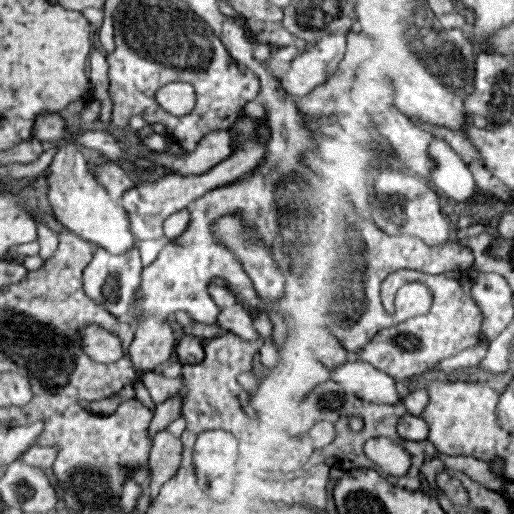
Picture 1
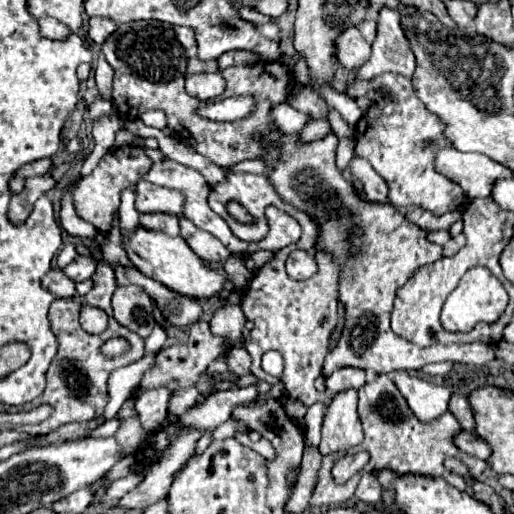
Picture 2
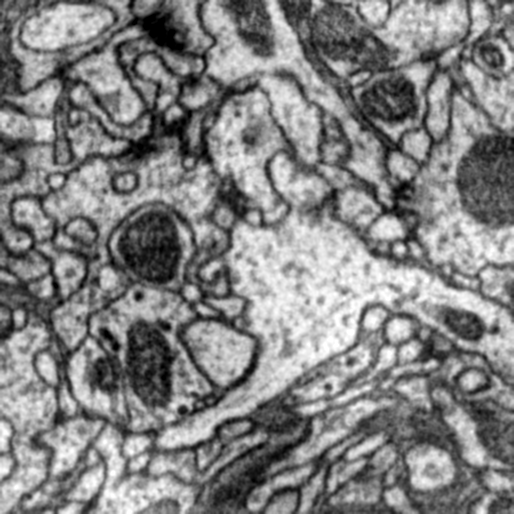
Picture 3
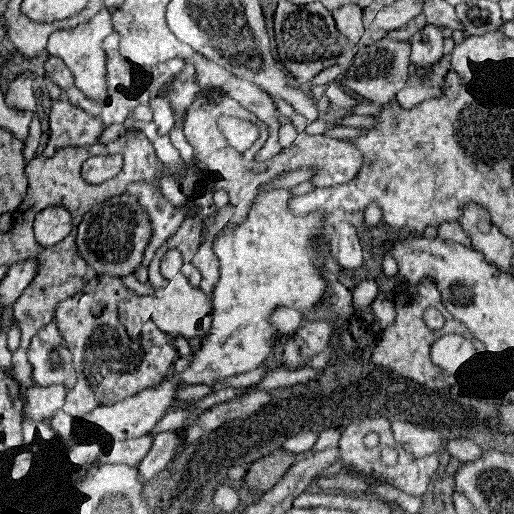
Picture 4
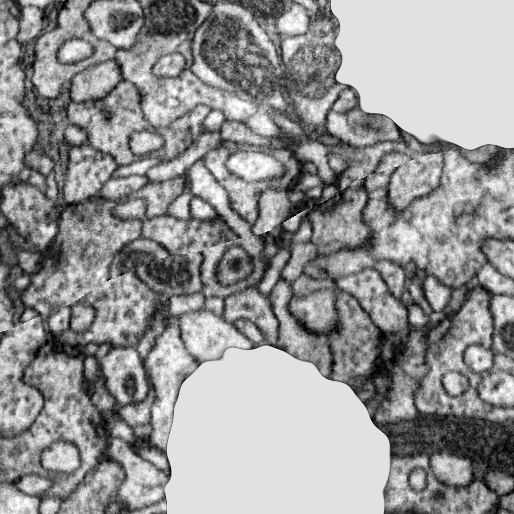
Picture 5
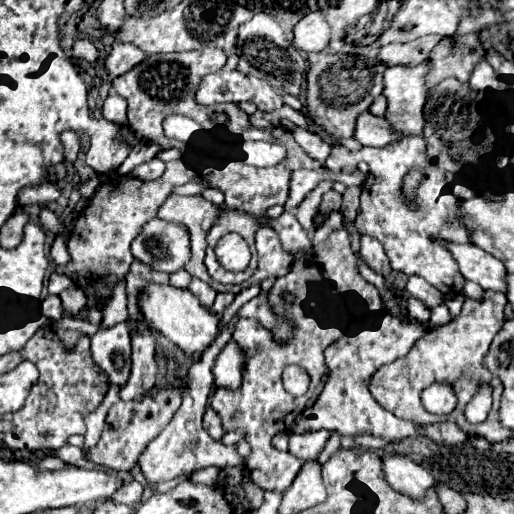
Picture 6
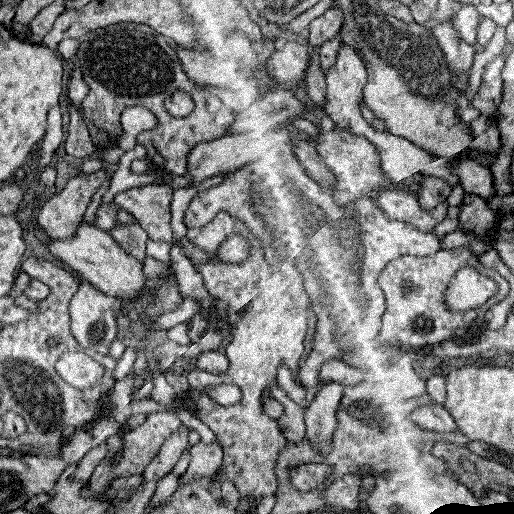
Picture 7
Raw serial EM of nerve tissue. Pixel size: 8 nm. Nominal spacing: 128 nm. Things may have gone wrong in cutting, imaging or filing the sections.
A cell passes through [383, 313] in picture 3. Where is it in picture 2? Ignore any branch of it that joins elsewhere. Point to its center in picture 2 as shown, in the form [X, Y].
[375, 190]

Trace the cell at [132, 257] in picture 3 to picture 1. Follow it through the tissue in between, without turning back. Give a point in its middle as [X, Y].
[109, 174]

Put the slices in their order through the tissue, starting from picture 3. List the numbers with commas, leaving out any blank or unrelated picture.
3, 4, 5, 6, 2, 7, 1

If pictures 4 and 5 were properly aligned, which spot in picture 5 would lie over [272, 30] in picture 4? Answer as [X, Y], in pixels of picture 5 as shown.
[288, 57]

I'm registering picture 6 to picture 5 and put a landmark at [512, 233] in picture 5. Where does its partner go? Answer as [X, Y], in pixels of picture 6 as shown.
[506, 258]

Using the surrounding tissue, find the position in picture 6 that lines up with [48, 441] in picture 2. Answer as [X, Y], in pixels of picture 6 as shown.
[22, 455]

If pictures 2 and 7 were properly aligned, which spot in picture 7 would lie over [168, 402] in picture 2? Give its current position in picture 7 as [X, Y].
[146, 409]

